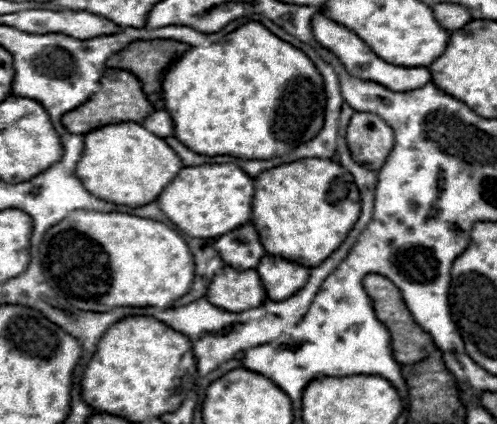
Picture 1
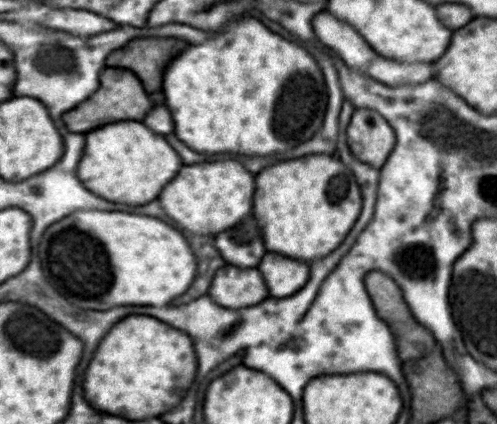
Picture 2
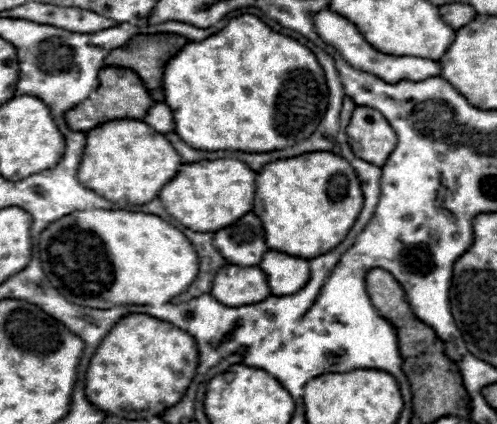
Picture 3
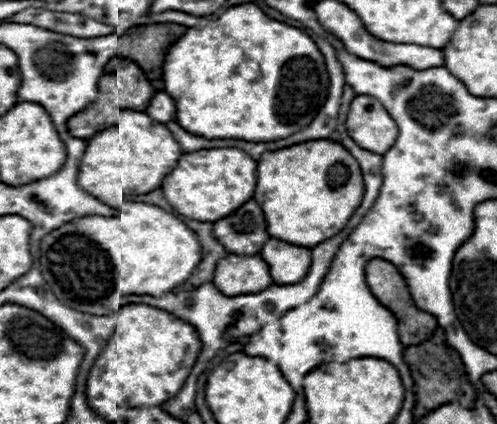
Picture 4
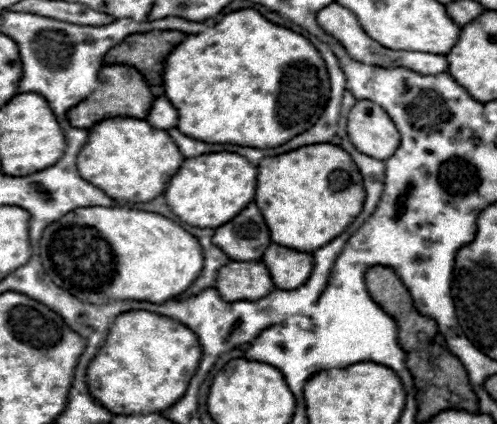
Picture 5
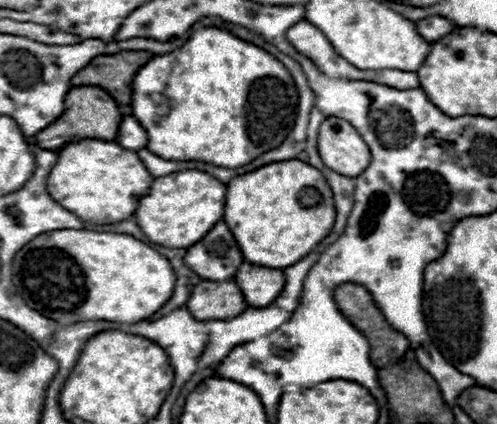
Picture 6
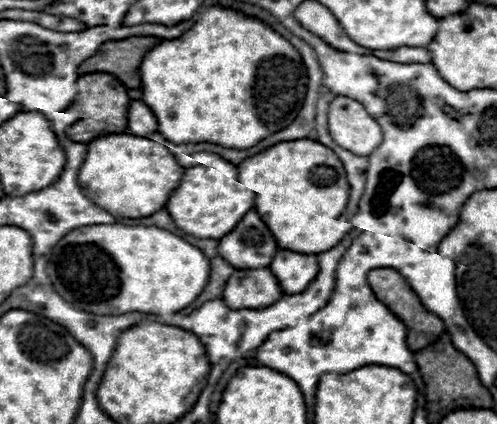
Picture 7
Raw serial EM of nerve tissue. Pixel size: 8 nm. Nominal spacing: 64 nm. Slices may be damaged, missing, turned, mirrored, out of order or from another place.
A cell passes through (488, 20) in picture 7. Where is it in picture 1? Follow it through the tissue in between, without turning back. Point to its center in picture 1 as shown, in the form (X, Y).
(495, 69)

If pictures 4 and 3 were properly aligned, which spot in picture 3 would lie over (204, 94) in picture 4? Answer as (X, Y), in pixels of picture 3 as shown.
(204, 102)

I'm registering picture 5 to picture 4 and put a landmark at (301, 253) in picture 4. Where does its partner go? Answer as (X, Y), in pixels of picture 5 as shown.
(301, 261)

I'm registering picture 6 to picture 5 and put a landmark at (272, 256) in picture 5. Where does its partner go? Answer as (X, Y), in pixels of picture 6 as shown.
(242, 277)

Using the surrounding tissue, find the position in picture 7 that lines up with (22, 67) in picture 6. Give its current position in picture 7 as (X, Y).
(30, 57)

